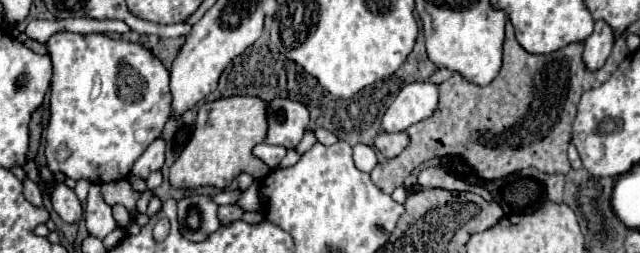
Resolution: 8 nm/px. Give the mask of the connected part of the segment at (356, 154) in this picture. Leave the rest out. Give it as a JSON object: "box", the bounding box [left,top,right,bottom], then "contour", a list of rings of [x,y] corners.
{"box":[353,143,377,173],"contour":[[[363,143],[353,147],[353,159],[355,159],[355,165],[365,173],[369,173],[377,165],[375,149],[369,147],[369,145],[363,145]]]}

